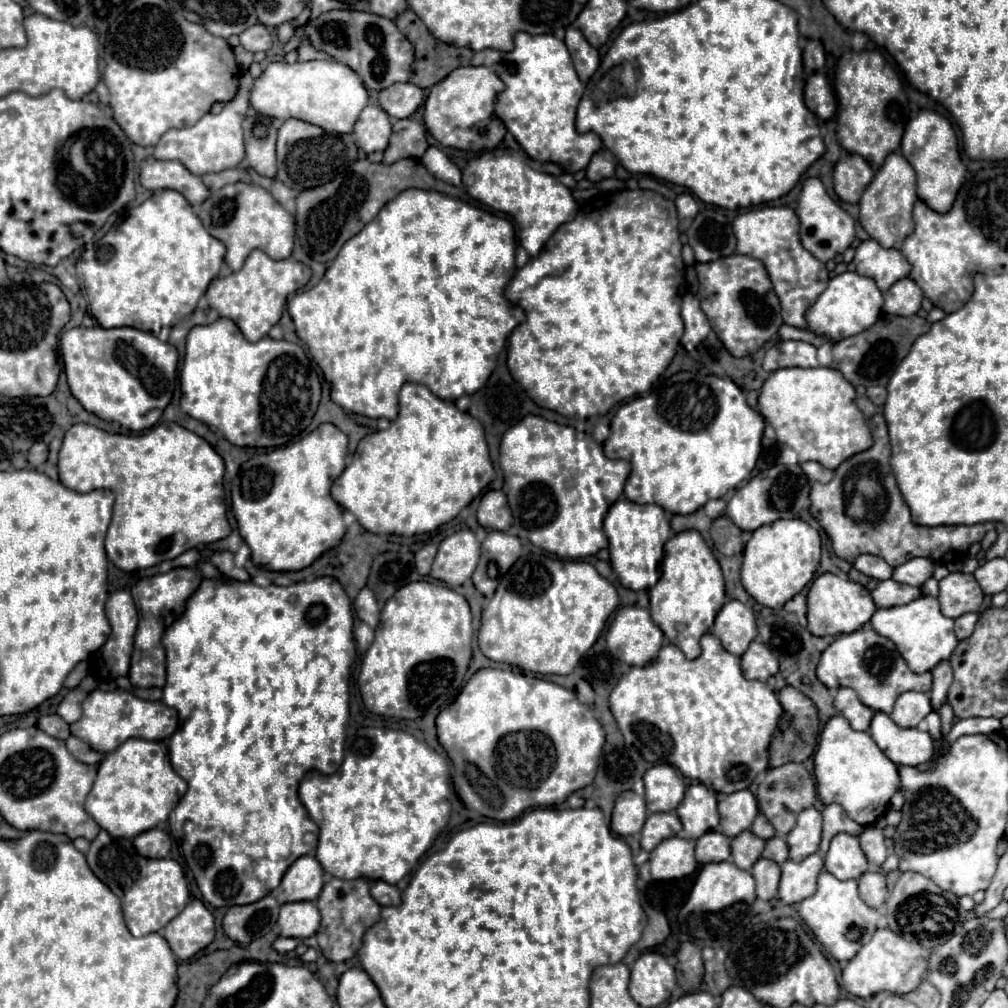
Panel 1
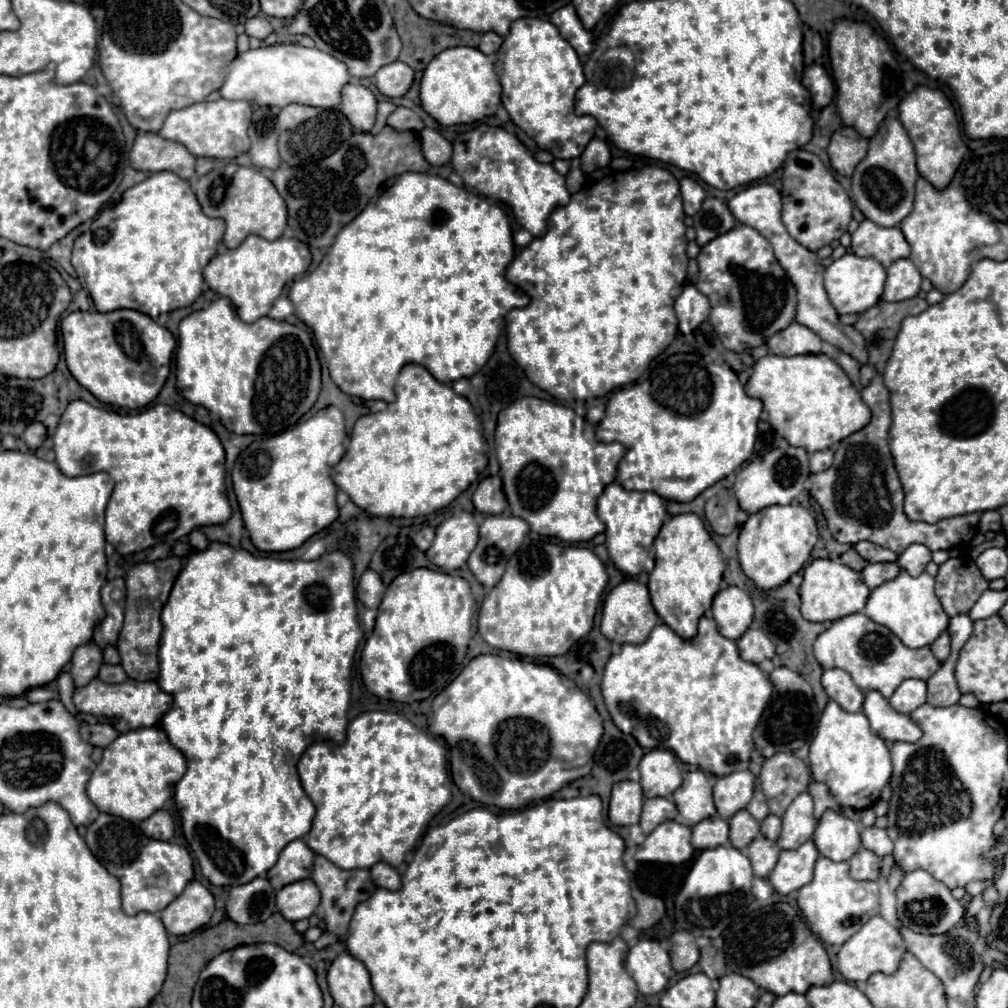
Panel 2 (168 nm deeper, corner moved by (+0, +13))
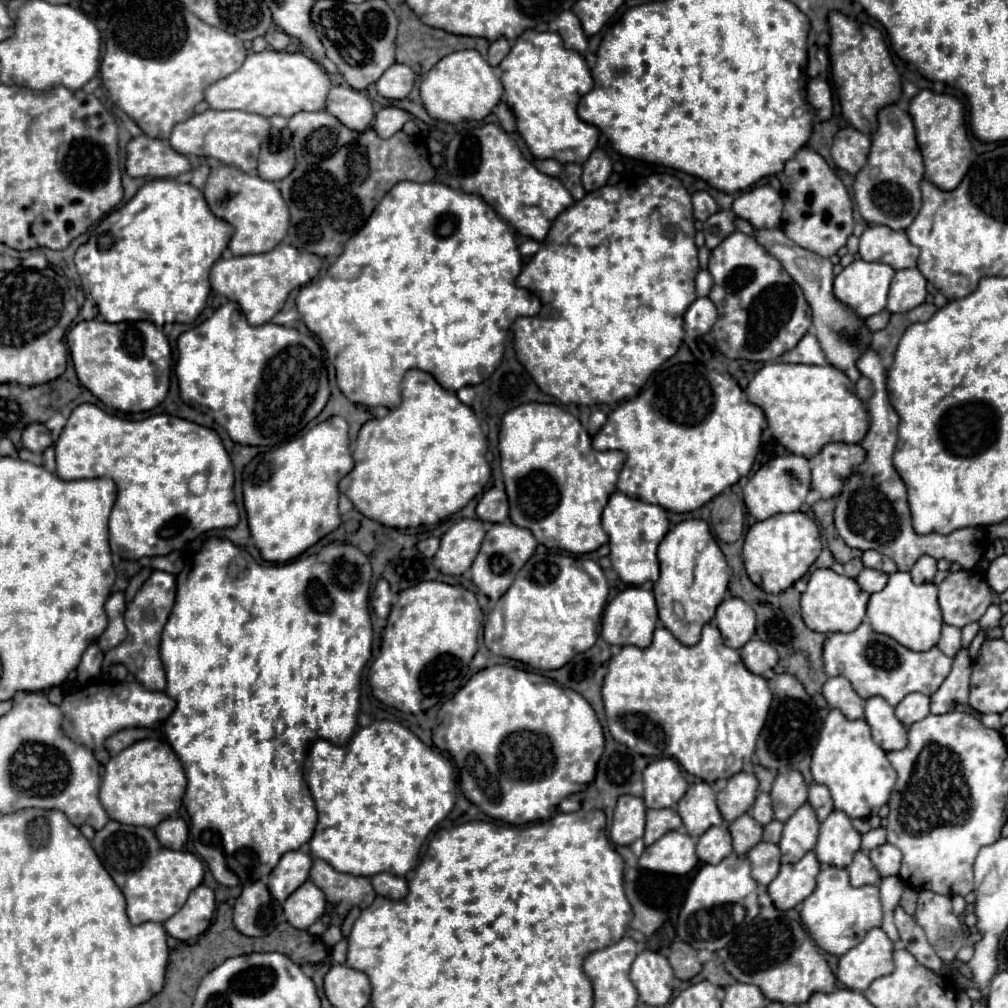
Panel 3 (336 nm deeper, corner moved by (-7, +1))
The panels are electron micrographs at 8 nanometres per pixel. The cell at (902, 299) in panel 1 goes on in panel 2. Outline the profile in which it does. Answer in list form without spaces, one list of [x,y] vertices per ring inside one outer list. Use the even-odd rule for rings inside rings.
[[[908,258],[894,262],[888,268],[886,288],[884,288],[882,298],[888,302],[900,302],[900,300],[914,298],[920,292],[920,282],[922,282],[922,276]]]

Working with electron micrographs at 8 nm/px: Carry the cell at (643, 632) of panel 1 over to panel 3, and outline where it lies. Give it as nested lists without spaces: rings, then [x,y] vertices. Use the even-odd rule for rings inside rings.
[[[637,586],[625,588],[619,592],[605,608],[603,614],[603,626],[601,626],[601,636],[609,644],[617,646],[649,646],[651,644],[651,634],[657,624],[657,608],[655,608],[655,598],[651,590],[643,590]]]

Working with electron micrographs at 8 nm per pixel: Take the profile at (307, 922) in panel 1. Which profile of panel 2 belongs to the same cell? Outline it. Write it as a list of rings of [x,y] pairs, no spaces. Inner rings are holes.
[[[312,880],[294,882],[292,886],[284,886],[280,892],[276,892],[277,909],[290,922],[310,918],[318,904],[320,892]]]

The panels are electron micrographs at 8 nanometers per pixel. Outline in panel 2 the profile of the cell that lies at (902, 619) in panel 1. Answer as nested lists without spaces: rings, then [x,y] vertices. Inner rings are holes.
[[[902,570],[896,580],[884,582],[882,586],[874,588],[866,602],[864,614],[868,614],[874,622],[880,622],[882,626],[888,626],[908,648],[930,646],[942,632],[948,630],[950,622],[934,592],[934,578],[926,572],[912,578],[908,572]]]

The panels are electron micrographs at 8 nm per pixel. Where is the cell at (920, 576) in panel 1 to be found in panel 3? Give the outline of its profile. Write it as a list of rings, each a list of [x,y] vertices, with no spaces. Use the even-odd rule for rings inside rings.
[[[921,556],[911,570],[911,578],[915,584],[925,584],[925,582],[933,582],[935,572],[937,572],[937,560],[931,556]]]

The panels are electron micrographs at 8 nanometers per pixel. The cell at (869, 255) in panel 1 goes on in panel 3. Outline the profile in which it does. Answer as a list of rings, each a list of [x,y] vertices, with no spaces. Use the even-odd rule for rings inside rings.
[[[873,224],[859,238],[859,256],[867,262],[887,262],[895,270],[903,270],[917,266],[919,248],[909,242],[903,230]]]

